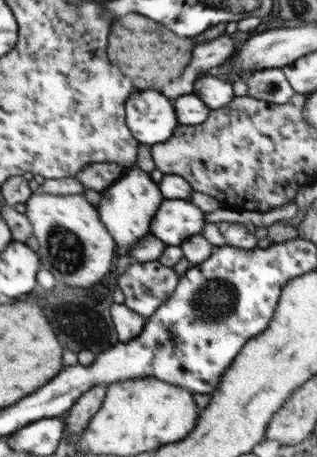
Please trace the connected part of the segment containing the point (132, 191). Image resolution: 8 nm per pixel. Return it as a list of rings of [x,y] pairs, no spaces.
[[[136,165],[126,168],[121,177],[101,193],[98,212],[101,212],[105,227],[113,233],[114,240],[122,248],[124,255],[129,255],[129,248],[150,233],[156,212],[160,210],[158,206],[163,203],[162,195],[158,186],[152,182],[150,174],[138,170]]]

